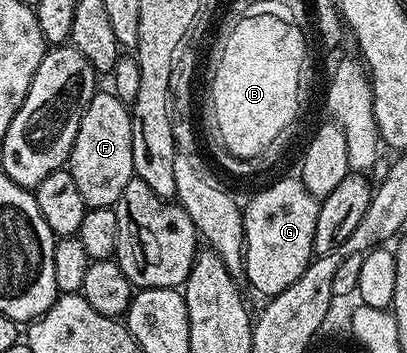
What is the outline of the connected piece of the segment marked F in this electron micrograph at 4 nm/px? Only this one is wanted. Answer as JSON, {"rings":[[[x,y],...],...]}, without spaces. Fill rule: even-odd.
{"rings":[[[95,91],[80,118],[80,130],[76,134],[74,148],[70,151],[68,171],[76,178],[80,194],[90,208],[109,208],[117,205],[124,186],[135,179],[132,162],[132,126],[130,109],[113,91]]]}

